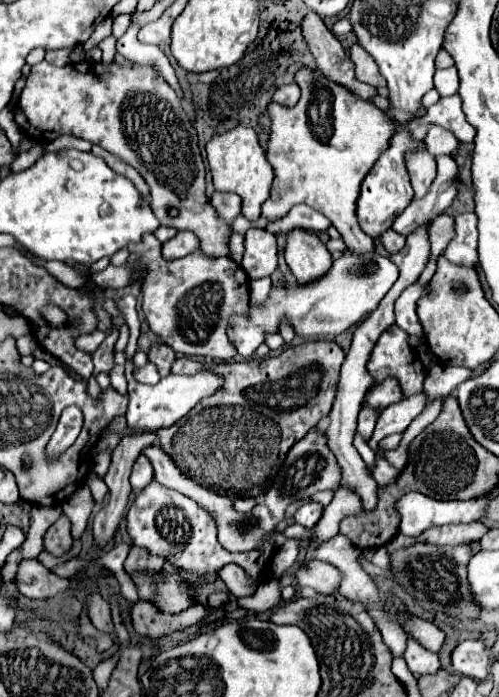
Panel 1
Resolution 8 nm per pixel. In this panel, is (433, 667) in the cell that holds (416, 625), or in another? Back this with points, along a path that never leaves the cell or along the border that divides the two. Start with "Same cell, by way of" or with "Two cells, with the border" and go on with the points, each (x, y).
Two cells, with the border (407, 633), (417, 638), (421, 645), (437, 654)

